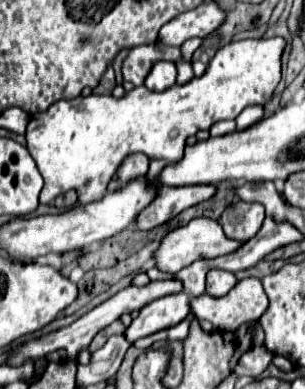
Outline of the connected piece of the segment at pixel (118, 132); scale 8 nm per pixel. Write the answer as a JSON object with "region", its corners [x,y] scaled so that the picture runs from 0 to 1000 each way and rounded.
{"region":[[[889,95],[889,100],[797,100],[757,105],[725,121],[705,147],[685,157],[666,198],[639,198],[607,219],[567,219],[528,239],[489,234],[482,224],[436,224],[403,249],[370,244],[292,244],[252,254],[207,254],[174,265],[154,285],[121,290],[95,306],[89,321],[89,388],[108,404],[128,445],[148,460],[148,481],[134,491],[134,522],[167,522],[187,501],[207,501],[226,486],[246,486],[266,527],[318,517],[344,501],[351,470],[377,450],[384,429],[423,393],[475,393],[502,409],[541,409],[548,419],[574,419],[600,404],[600,383],[613,373],[613,352],[639,347],[659,332],[685,332],[718,306],[770,306],[810,270],[849,265],[869,270],[895,244],[902,224],[921,208],[921,147],[934,136],[941,100]]]}

